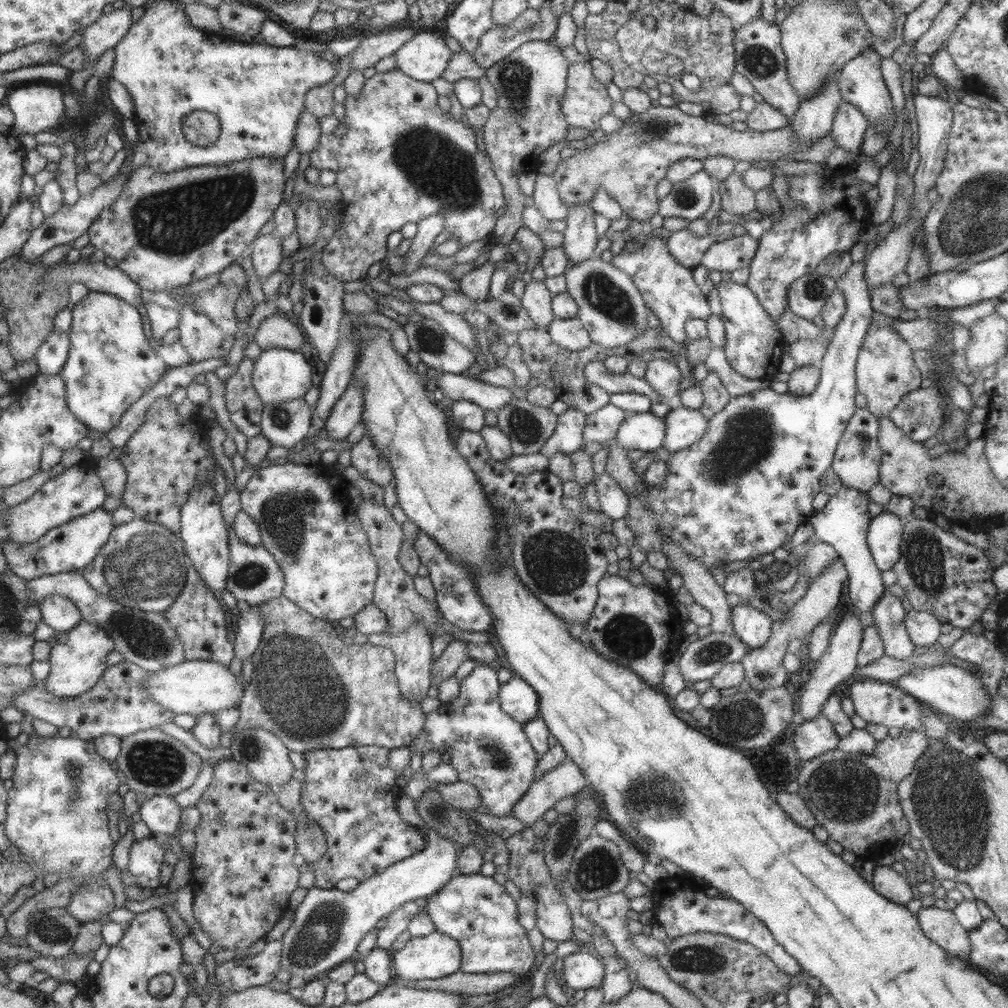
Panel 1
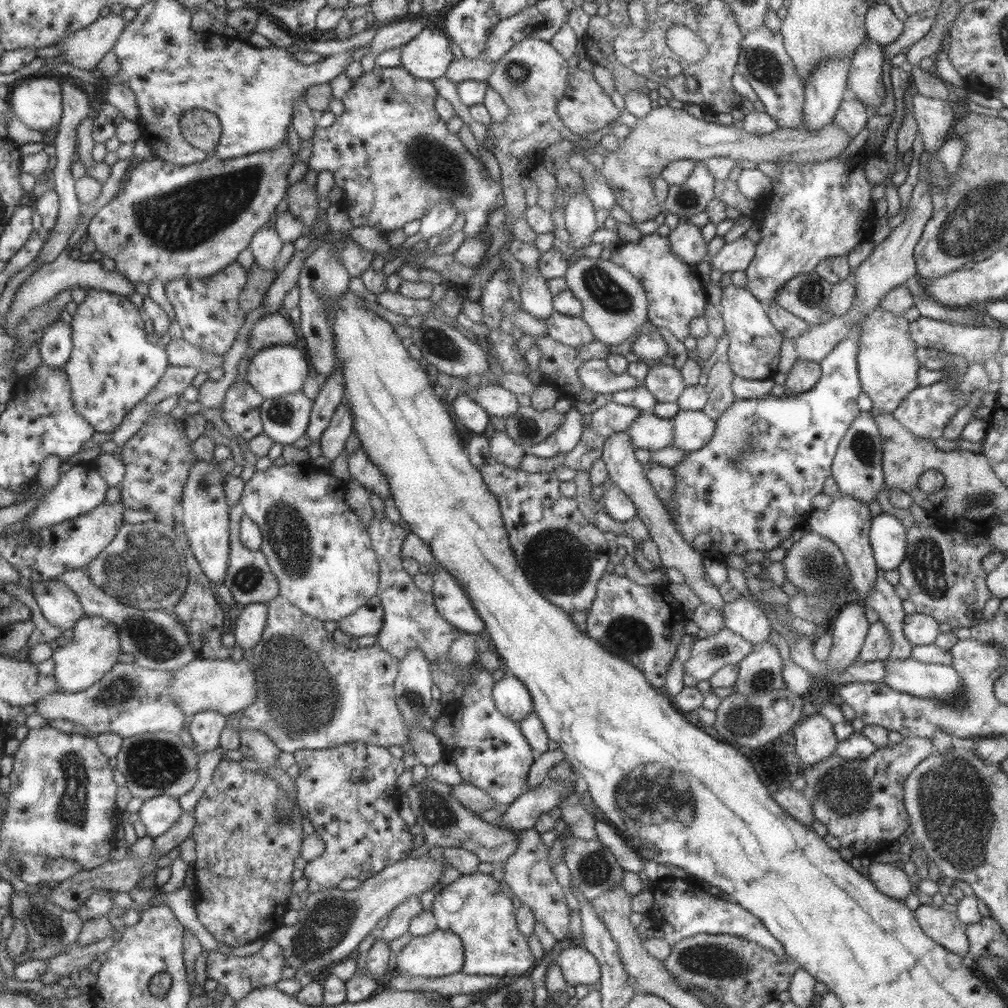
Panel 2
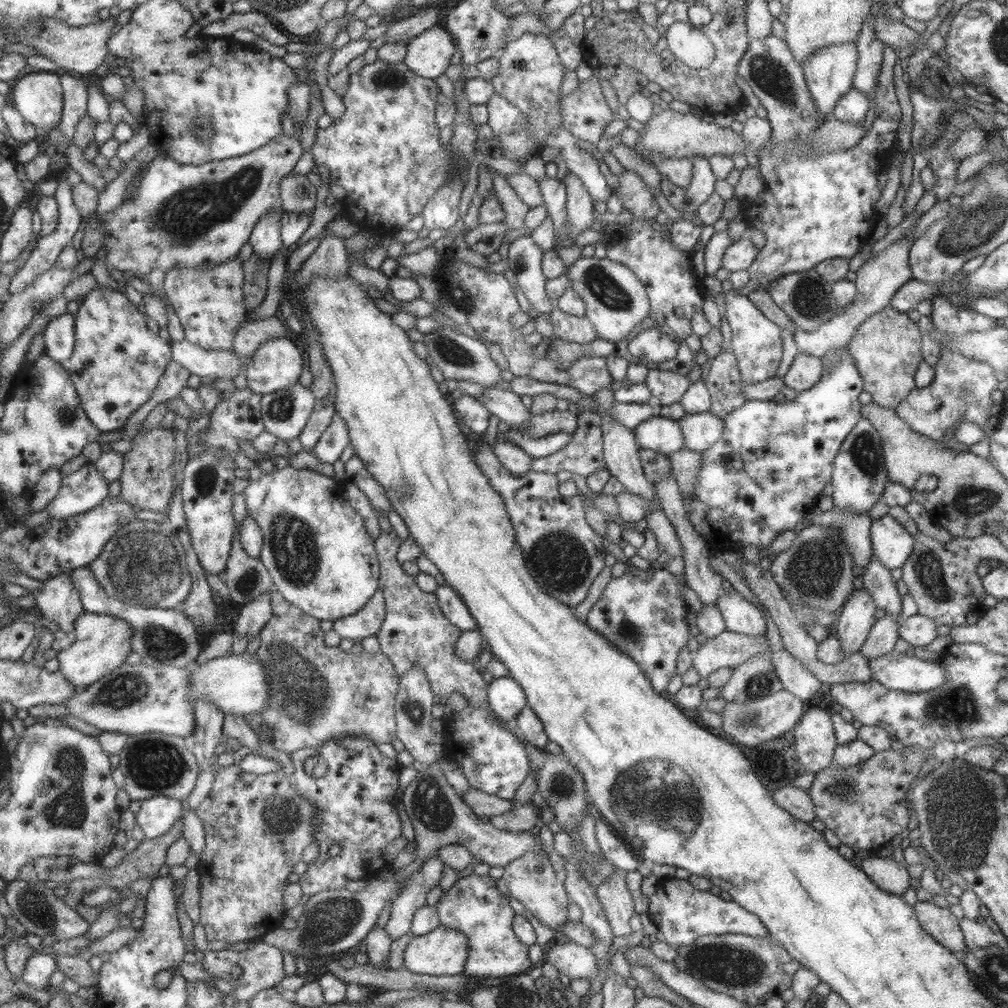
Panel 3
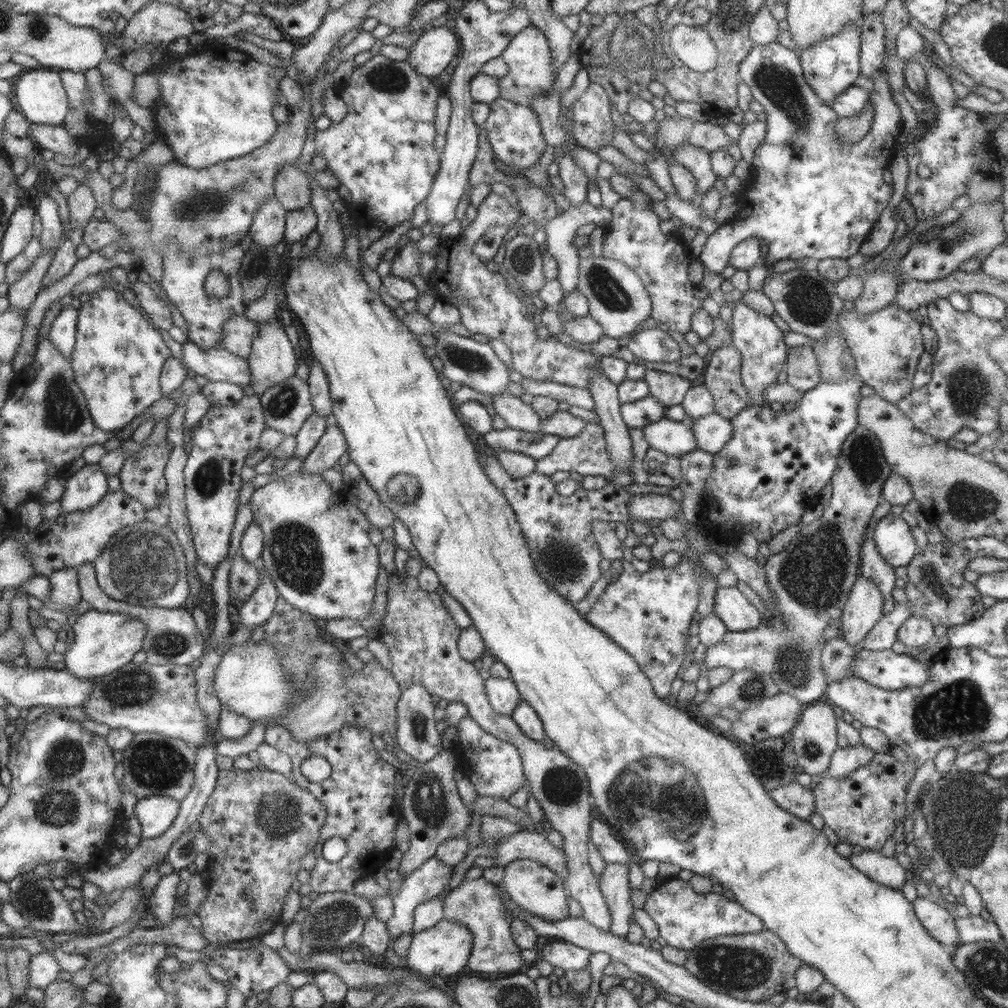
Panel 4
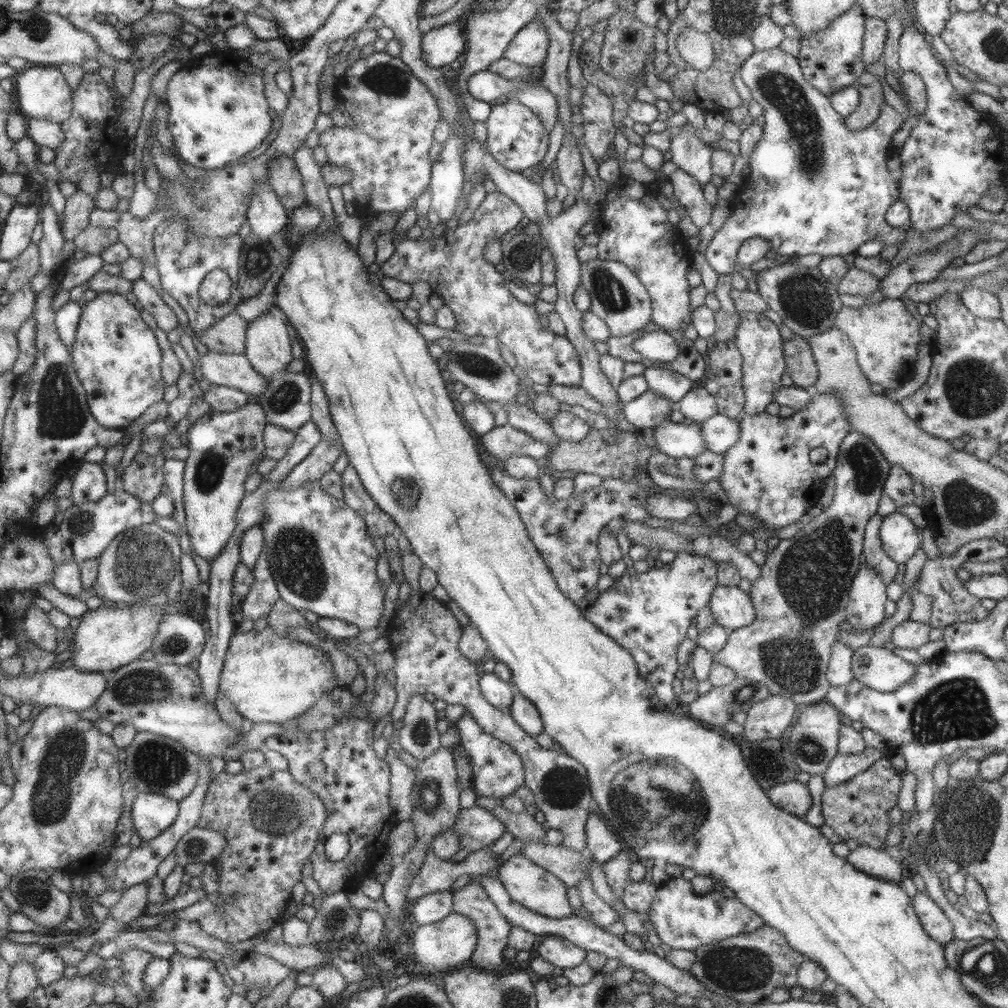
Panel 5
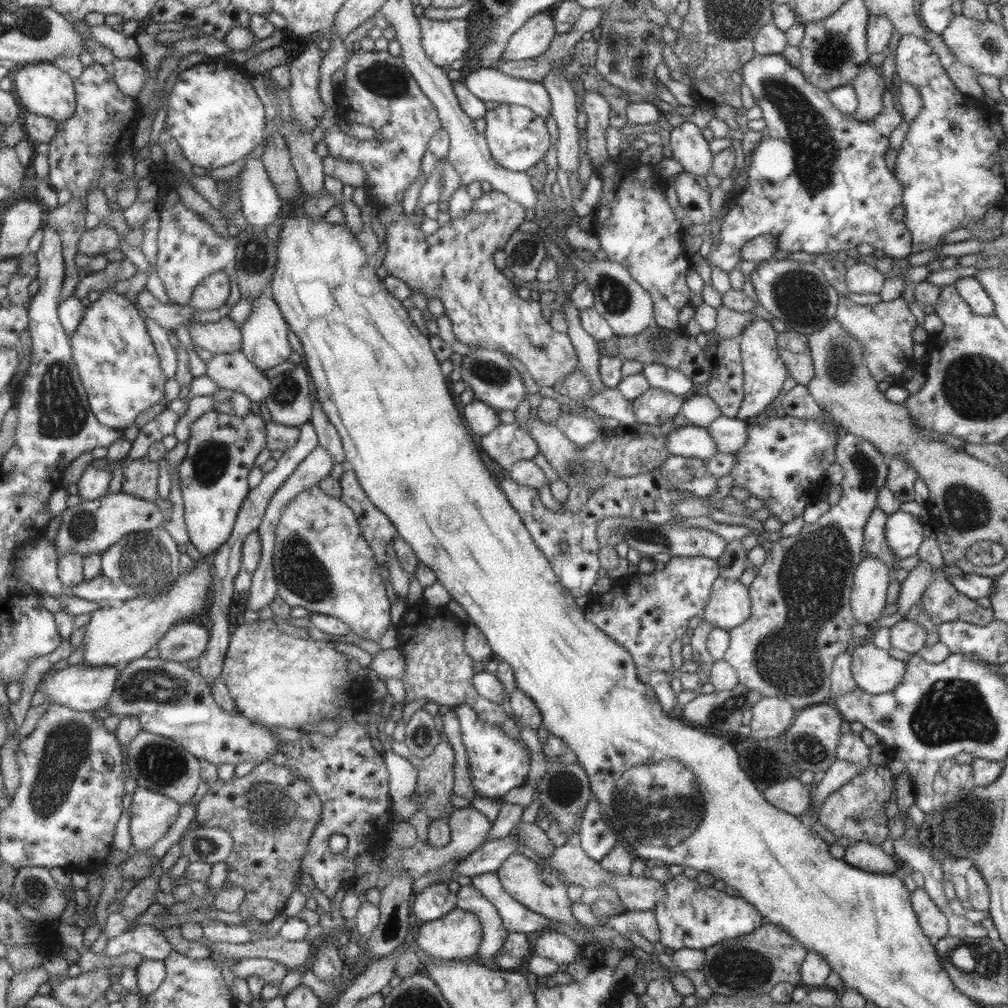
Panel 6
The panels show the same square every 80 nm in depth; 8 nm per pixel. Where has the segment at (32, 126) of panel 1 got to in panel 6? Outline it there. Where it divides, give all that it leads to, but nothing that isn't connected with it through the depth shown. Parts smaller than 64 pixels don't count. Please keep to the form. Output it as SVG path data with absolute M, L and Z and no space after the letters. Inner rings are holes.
M49 61L27 63L13 73L13 86L19 106L60 122L69 118L76 107L74 79Z

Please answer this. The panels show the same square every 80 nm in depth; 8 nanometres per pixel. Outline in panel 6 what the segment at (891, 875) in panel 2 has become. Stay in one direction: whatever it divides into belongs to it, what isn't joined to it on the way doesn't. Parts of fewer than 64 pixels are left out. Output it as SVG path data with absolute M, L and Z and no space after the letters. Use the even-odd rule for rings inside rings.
M869 842L850 843L845 848L843 862L869 872L890 873L899 870L900 862L893 860L892 856L885 854L880 846L869 844Z

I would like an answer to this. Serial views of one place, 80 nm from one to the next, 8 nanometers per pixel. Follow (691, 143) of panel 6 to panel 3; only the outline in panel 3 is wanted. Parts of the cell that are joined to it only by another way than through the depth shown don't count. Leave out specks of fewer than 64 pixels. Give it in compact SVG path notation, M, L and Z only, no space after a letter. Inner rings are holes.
M704 156L690 157L692 177L687 188L679 188L661 175L659 188L668 203L679 212L696 212L696 208L714 192L715 175Z

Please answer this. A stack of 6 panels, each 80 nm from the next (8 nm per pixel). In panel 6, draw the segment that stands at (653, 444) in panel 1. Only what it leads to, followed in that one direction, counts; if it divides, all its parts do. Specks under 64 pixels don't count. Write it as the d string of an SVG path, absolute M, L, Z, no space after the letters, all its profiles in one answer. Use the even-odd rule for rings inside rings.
M687 424L674 428L667 437L666 447L673 456L707 460L718 451L707 429Z

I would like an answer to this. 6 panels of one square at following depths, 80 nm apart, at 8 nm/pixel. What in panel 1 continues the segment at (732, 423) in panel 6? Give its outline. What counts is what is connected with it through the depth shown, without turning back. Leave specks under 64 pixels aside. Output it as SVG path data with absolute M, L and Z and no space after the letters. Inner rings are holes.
M682 406L671 409L663 420L665 421L665 436L662 447L670 453L695 444L704 435L708 423L708 419L698 410Z

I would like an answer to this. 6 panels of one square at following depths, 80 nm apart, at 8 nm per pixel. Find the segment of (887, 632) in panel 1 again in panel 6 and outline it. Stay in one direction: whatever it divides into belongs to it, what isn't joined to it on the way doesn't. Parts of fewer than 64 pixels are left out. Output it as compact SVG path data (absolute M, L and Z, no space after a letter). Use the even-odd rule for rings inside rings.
M879 508L871 511L869 518L866 520L864 526L864 551L865 555L881 559L888 564L891 576L893 576L892 563L894 561L894 554L888 547L887 539L885 538L885 523L887 515Z

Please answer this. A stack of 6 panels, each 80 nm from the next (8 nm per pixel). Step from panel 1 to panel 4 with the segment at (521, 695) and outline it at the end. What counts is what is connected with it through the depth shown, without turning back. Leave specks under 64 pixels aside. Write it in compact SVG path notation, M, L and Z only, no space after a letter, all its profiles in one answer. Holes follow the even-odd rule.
M488 677L483 683L485 697L493 711L499 715L511 716L521 696L511 678Z

